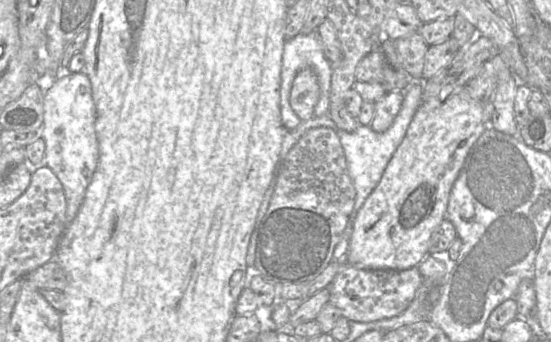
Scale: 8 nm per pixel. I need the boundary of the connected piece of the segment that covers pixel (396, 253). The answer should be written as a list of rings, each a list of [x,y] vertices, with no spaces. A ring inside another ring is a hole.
[[[464,88],[445,100],[420,104],[380,181],[353,217],[347,265],[374,270],[417,267],[428,255],[432,233],[446,219],[452,186],[471,147],[489,127],[492,111],[491,102],[474,100]]]

